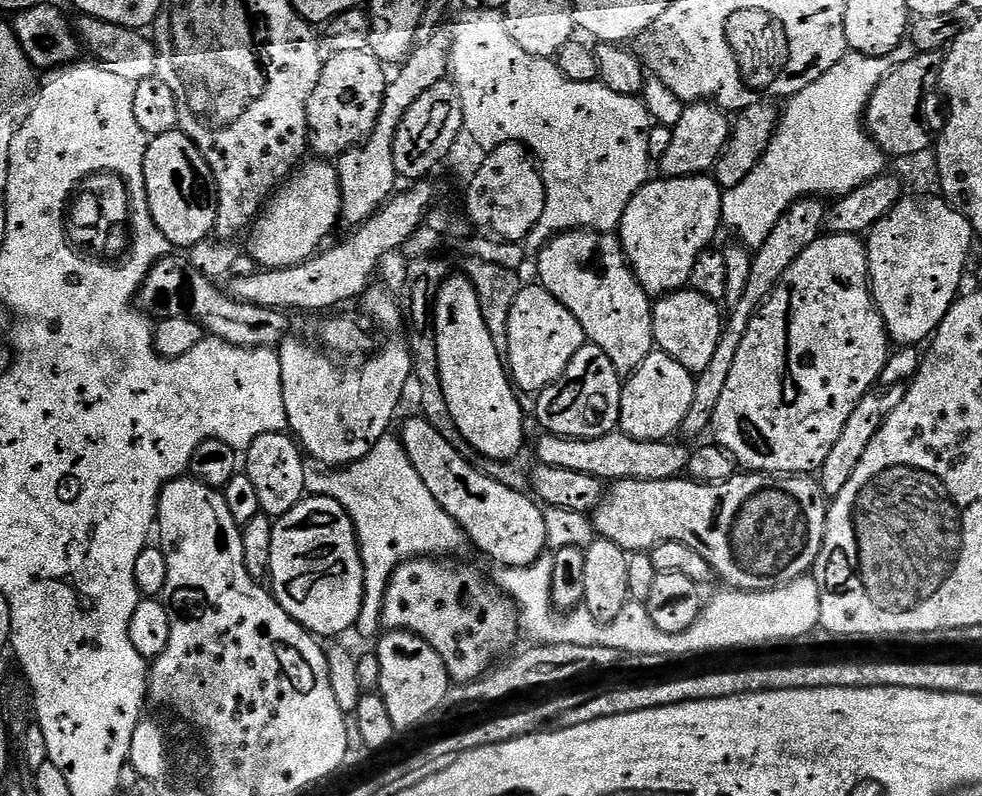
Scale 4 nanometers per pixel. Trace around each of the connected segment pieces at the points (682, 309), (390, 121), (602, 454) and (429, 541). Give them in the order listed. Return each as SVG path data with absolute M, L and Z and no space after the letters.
M691 290L672 292L657 299L652 305L652 339L659 351L670 354L674 362L682 362L686 370L702 374L714 359L720 335L726 327L725 317L720 317L721 305Z
M438 30L429 40L417 43L411 56L403 61L397 76L388 82L388 89L382 102L382 110L374 130L363 144L345 152L338 160L340 173L340 197L342 198L342 220L346 225L363 226L375 213L388 203L393 195L392 187L398 183L394 166L394 138L406 110L430 90L430 86L445 83L450 72L452 37L447 31Z
M619 430L611 432L609 436L603 436L602 438L594 438L593 440L570 440L567 438L561 438L551 434L541 435L540 445L537 446L536 452L538 454L537 461L540 464L546 464L554 466L555 468L565 468L566 470L578 470L582 474L590 474L591 476L597 476L600 480L605 482L615 482L617 480L675 480L677 478L683 477L688 470L688 458L690 455L689 449L684 449L683 443L672 444L676 442L669 442L668 440L635 440L630 438L625 432Z
M395 435L383 436L366 458L347 468L325 470L320 466L304 469L304 487L311 495L328 496L346 510L356 527L360 557L364 563L364 601L356 619L355 631L364 636L379 637L380 615L384 595L397 566L405 560L428 558L433 554L456 554L466 537L459 526L438 506L434 494L426 490L426 482L418 478L418 470L409 462L403 443Z

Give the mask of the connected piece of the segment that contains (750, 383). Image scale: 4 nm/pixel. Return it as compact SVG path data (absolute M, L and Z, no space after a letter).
M821 235L819 240L806 246L806 250L802 250L798 262L794 262L794 266L786 270L778 287L773 290L768 301L752 319L742 338L742 346L738 346L738 358L734 358L734 366L730 366L730 378L726 378L726 390L722 390L722 398L718 398L718 410L714 410L711 426L711 431L716 432L715 443L726 449L735 458L737 465L748 472L781 476L815 473L826 462L830 450L834 450L834 442L838 442L850 414L860 405L860 399L873 391L888 361L890 337L884 319L880 317L880 311L872 298L872 286L868 279L868 249L865 241L858 236L828 235Z

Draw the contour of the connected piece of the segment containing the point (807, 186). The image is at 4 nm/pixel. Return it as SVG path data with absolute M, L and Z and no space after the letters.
M911 42L898 45L890 54L885 56L867 56L861 52L848 51L838 66L830 66L818 82L806 86L806 90L796 92L793 100L789 102L788 109L782 112L776 127L776 135L760 164L750 172L747 178L738 186L727 189L723 193L722 214L720 219L725 229L733 232L735 239L749 250L761 248L774 226L788 212L792 205L805 198L839 198L849 196L862 185L885 175L884 160L886 153L868 135L866 127L866 113L868 103L878 90L878 86L896 68L906 66L918 55L916 47Z

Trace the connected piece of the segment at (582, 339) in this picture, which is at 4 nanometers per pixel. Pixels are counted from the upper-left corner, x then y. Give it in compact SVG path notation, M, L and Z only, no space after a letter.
M542 286L536 288L521 287L518 298L514 298L514 306L510 310L508 323L508 355L506 367L521 393L539 394L555 382L570 366L570 358L578 354L578 350L586 342L586 337L578 318L562 306Z

